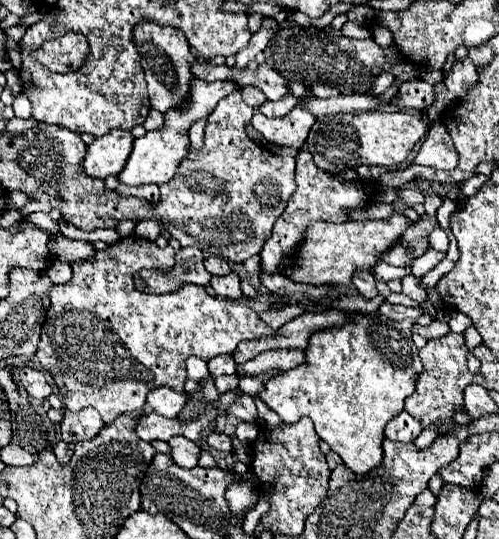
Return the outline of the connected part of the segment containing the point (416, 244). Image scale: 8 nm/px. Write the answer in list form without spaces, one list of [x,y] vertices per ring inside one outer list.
[[[422,215],[420,221],[412,223],[412,227],[406,229],[406,233],[398,239],[396,247],[382,255],[382,261],[388,261],[390,265],[398,265],[398,267],[410,265],[416,257],[426,253],[428,235],[432,233],[434,227],[438,227],[438,219],[430,215]]]

